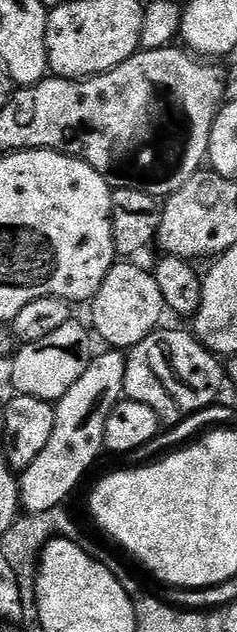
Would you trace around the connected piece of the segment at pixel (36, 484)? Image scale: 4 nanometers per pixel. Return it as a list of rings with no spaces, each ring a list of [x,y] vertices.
[[[104,349],[104,352],[93,358],[92,364],[70,385],[68,392],[55,404],[56,420],[54,421],[54,433],[50,437],[50,445],[38,453],[34,465],[30,465],[19,476],[20,506],[27,514],[46,513],[46,509],[54,509],[61,506],[64,498],[79,485],[84,479],[84,474],[91,469],[99,457],[100,451],[105,450],[104,438],[106,437],[106,417],[118,405],[124,395],[124,378],[126,377],[126,355],[120,349]]]

